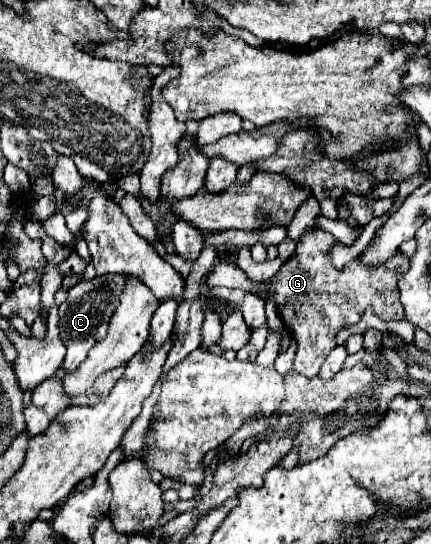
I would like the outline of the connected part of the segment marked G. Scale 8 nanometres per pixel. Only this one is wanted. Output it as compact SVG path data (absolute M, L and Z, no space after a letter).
M311 228L301 234L297 240L295 254L281 266L281 270L267 280L271 292L259 294L265 302L273 302L279 310L279 316L297 342L297 354L293 370L315 378L327 354L335 348L335 338L341 330L351 324L357 324L361 314L367 308L373 308L373 314L383 322L403 320L403 306L399 302L397 282L411 268L409 258L397 252L383 266L363 266L359 258L353 258L345 268L337 270L331 264L331 248L339 242L325 230Z

